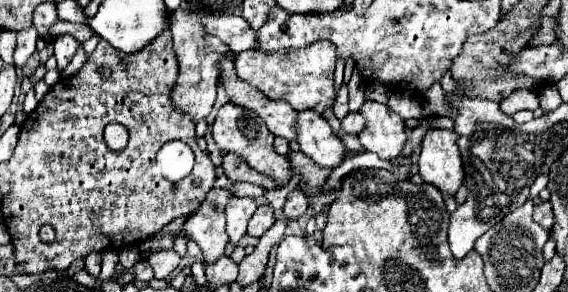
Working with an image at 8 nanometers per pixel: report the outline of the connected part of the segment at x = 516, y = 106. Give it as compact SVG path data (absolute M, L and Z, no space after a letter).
M520 89L520 91L514 91L508 99L504 99L500 103L500 109L506 113L506 115L514 115L516 111L522 111L522 109L538 109L540 107L540 99L538 99L538 91L530 91L530 89Z

